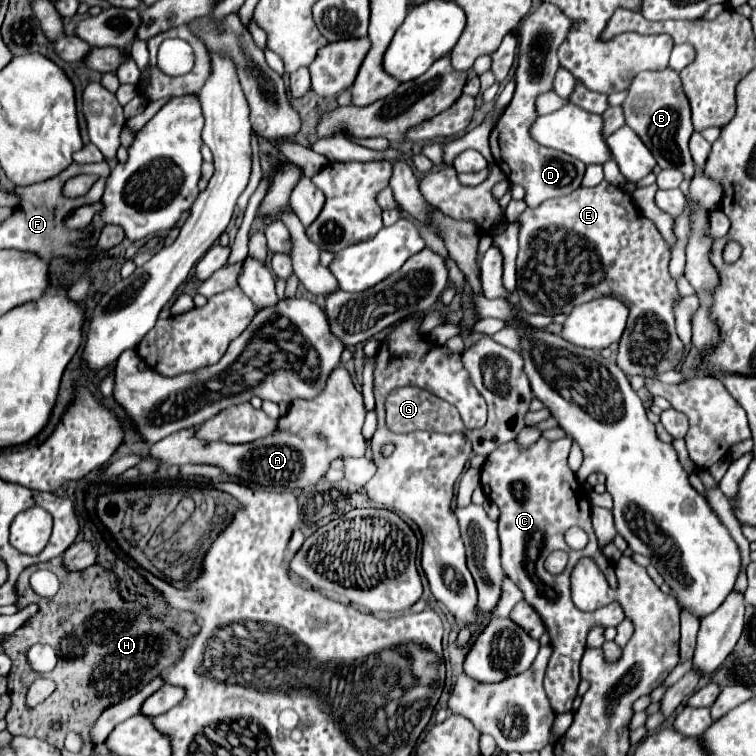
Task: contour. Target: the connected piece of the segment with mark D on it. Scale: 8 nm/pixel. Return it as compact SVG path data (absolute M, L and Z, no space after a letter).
M543 2L535 12L531 12L519 26L519 36L521 36L521 50L519 50L519 66L515 72L517 88L515 96L505 108L503 116L491 130L491 152L495 158L495 164L505 172L507 180L511 184L521 184L525 188L525 202L527 206L535 208L537 204L549 200L549 198L559 198L567 196L573 190L581 186L583 174L585 174L585 164L581 160L575 160L573 156L567 156L565 152L545 148L537 142L531 140L529 128L531 120L537 118L535 112L535 98L541 92L547 92L553 88L553 76L559 68L557 60L557 48L565 40L569 32L571 20L555 8L555 4Z

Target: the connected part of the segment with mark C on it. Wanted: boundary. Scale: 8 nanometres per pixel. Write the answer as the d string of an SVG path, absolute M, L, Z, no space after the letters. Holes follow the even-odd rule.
M545 438L537 440L533 446L529 448L521 448L515 440L499 446L495 452L491 452L487 456L487 462L485 466L481 468L481 486L483 486L483 492L487 494L489 500L493 500L499 510L501 510L501 516L499 516L499 538L501 538L501 564L503 564L503 570L505 574L523 590L525 594L525 600L541 614L543 622L545 622L545 628L551 636L551 644L553 644L553 654L551 654L551 660L547 664L547 672L545 672L545 694L551 702L551 708L555 714L563 714L563 712L569 712L571 706L573 706L573 700L577 696L577 686L581 682L581 676L579 676L579 662L581 662L581 656L585 652L585 636L589 632L589 628L593 624L601 624L601 626L617 626L625 616L623 616L623 608L619 604L607 604L605 608L597 608L593 612L583 612L579 608L575 608L573 600L571 600L571 570L575 568L575 564L581 560L581 558L603 558L603 574L609 582L611 588L617 588L617 578L615 578L615 572L611 566L611 562L603 556L603 552L597 548L597 538L595 538L595 532L593 532L591 521L591 504L589 499L581 493L581 484L577 482L575 478L575 472L567 466L567 456L569 456L569 448L571 448L571 440L569 438L563 438L563 440L555 440L555 442L549 442ZM571 526L579 526L583 528L587 534L589 534L589 544L583 548L583 550L571 550L567 544L565 544L565 538L563 534L571 528ZM553 550L565 550L569 552L569 564L565 568L563 574L559 576L553 576L545 570L543 562L545 558L553 552Z

